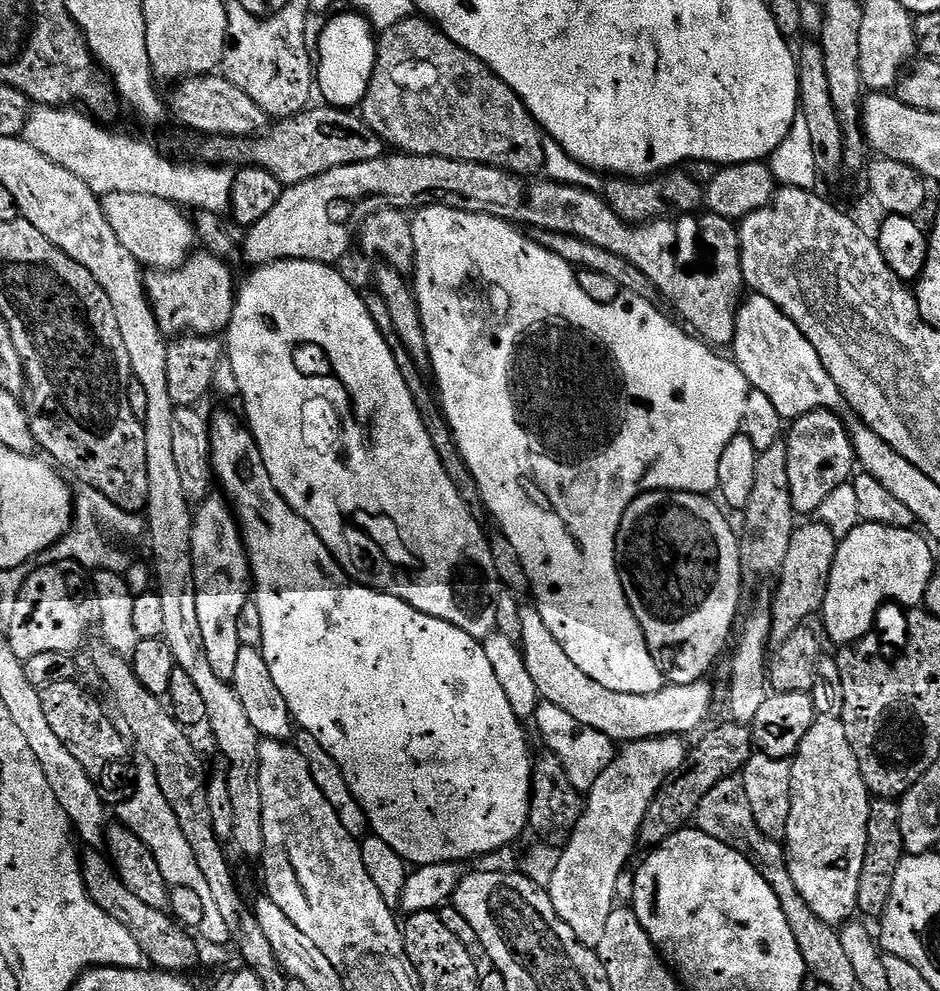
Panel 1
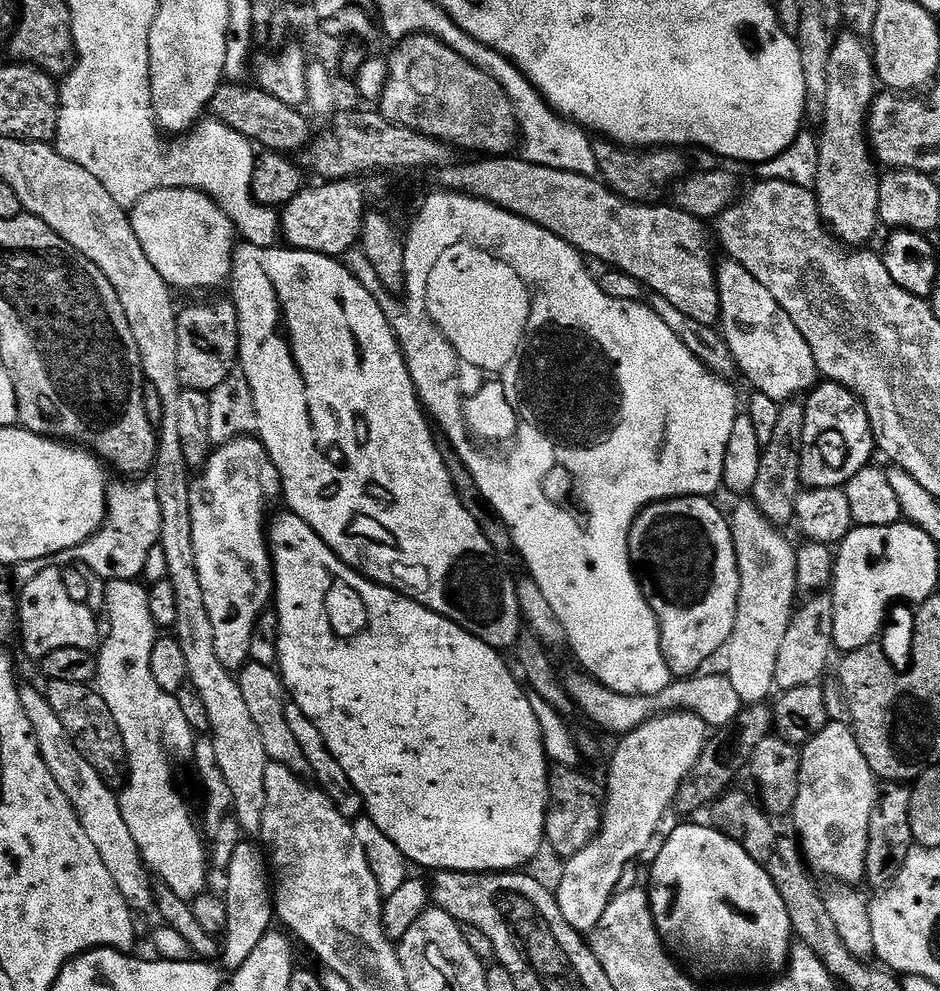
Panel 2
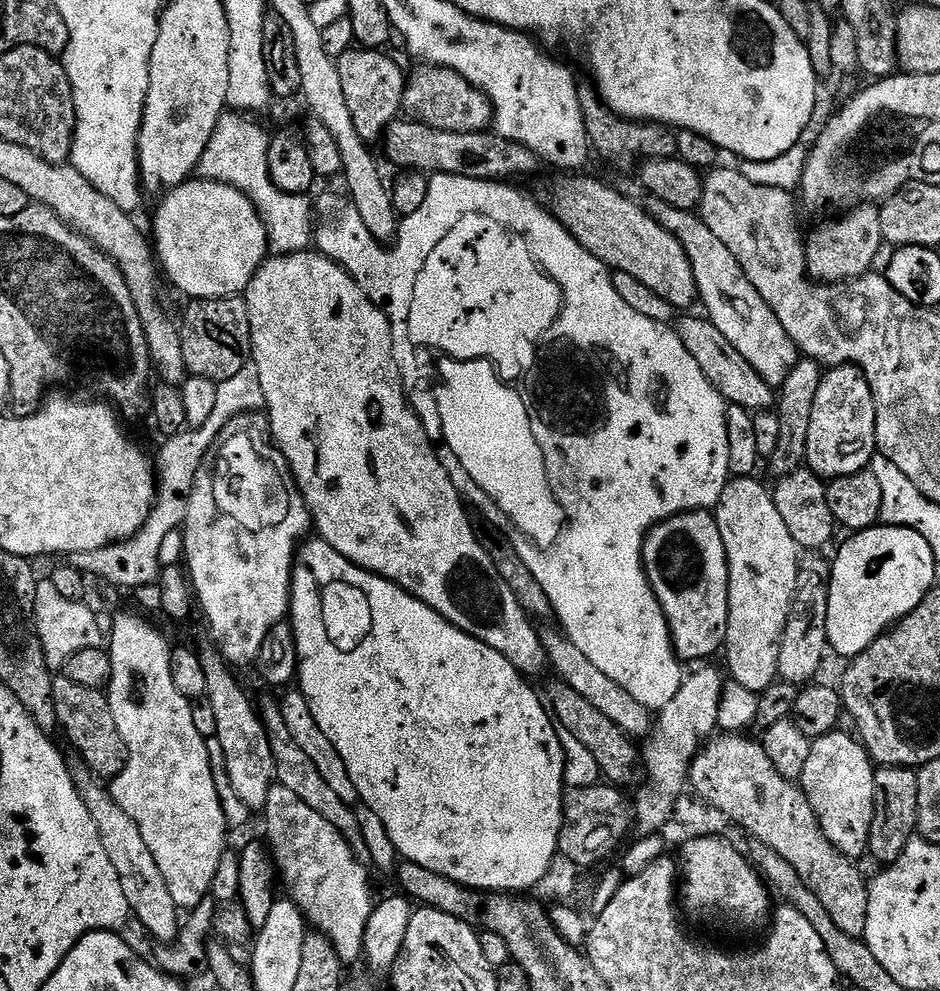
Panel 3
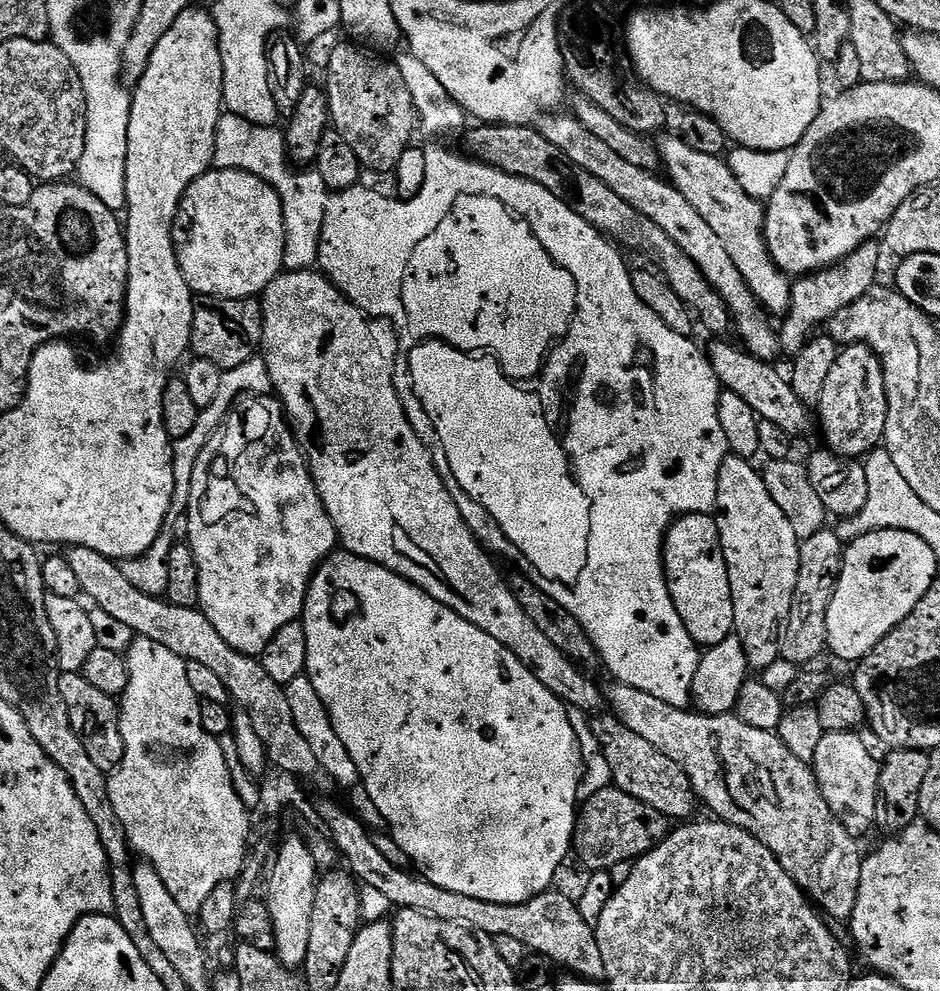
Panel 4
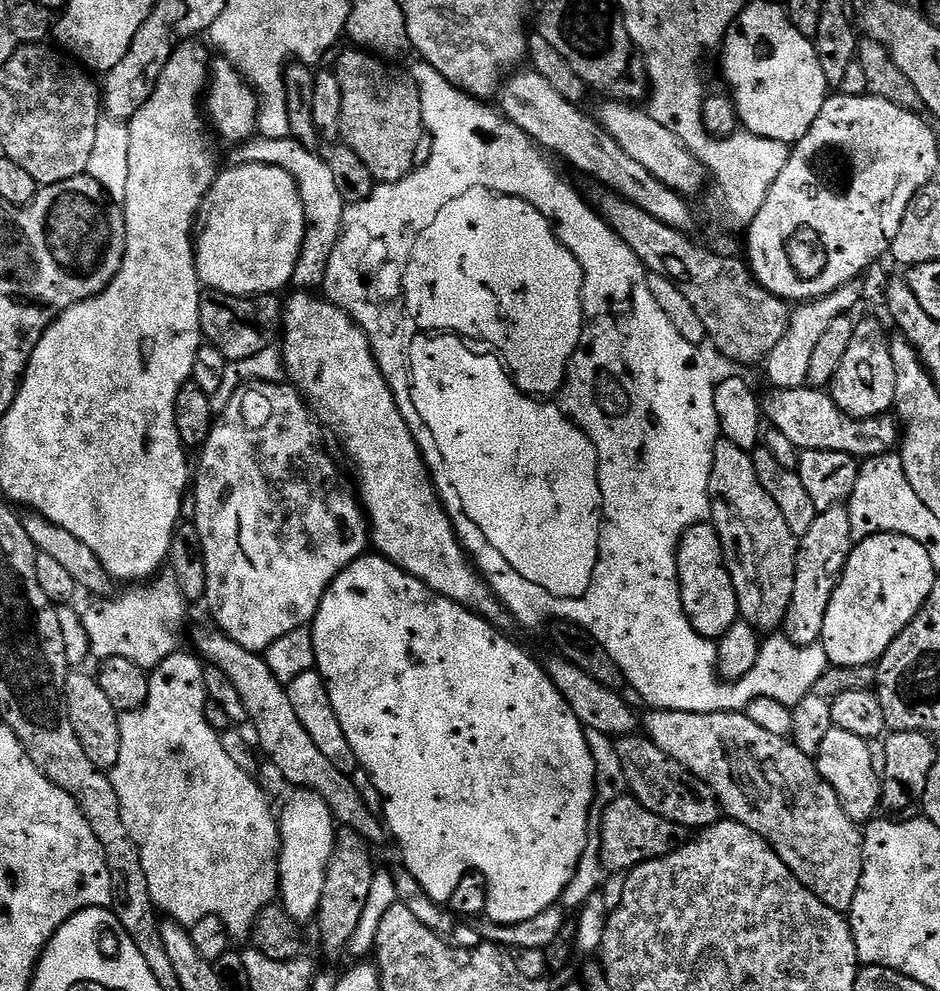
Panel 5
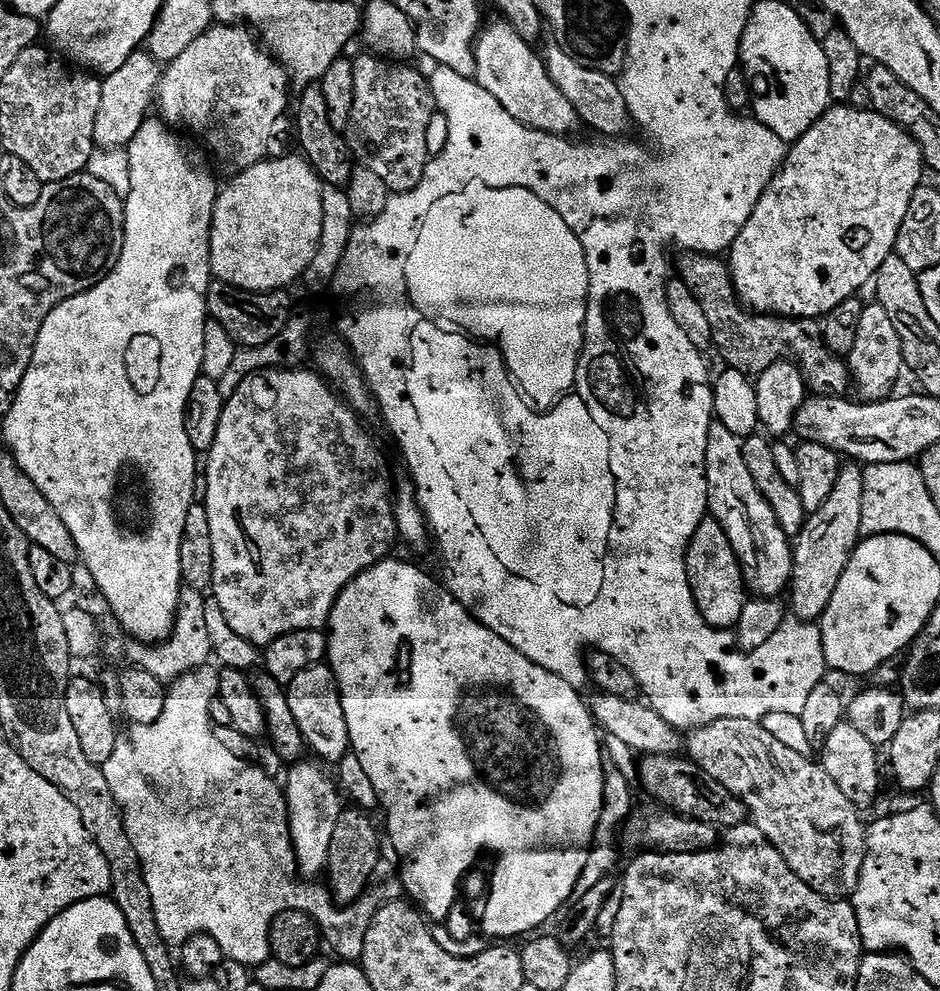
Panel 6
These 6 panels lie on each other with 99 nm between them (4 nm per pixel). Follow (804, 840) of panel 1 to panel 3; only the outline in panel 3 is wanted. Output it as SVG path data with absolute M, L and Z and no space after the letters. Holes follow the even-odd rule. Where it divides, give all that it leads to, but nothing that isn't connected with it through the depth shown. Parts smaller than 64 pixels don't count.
M835 731L812 740L812 749L806 758L806 766L802 766L798 783L804 789L804 793L808 795L808 801L816 815L816 824L822 834L844 856L859 858L860 855L863 857L867 853L870 822L874 818L874 806L876 805L875 777L874 761L856 736L847 736Z

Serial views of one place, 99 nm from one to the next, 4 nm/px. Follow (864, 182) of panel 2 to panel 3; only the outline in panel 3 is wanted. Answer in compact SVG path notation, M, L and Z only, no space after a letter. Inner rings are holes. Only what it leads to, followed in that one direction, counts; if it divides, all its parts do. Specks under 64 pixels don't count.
M865 202L849 208L837 220L828 220L806 240L808 275L821 284L842 284L845 280L857 280L873 271L880 248L885 247L882 234L882 218L875 203Z

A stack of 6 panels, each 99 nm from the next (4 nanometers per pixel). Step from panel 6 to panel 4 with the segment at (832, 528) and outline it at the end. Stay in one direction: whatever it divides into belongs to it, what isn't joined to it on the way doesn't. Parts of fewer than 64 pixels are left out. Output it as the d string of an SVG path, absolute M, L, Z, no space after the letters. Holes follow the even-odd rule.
M832 530L814 534L801 543L798 586L794 590L794 602L782 633L782 656L792 664L808 666L813 663L811 660L815 656L825 655L828 643L826 610L830 606L830 598L836 591L836 583L842 579L845 547Z

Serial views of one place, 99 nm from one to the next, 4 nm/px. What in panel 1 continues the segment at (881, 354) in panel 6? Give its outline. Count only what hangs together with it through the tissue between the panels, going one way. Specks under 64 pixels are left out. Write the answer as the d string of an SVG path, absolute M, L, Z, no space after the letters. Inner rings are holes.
M832 410L811 412L791 421L787 429L786 474L790 474L792 508L798 514L819 513L822 502L826 502L830 490L849 483L853 475L852 464L854 468L857 459L856 451L852 449L850 428L847 423L844 425L836 415L837 413Z

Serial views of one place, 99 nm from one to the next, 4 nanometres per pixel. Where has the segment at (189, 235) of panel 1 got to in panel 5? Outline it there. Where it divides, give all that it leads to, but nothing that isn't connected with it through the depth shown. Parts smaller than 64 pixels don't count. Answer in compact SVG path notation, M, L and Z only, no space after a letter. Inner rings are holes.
M236 164L217 175L200 207L194 229L196 273L205 289L264 298L292 283L308 219L298 186L286 170Z

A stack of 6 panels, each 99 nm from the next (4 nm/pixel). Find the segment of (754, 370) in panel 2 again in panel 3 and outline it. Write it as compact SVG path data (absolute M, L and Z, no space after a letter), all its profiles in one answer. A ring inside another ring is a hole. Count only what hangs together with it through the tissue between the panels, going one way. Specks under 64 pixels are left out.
M649 199L646 204L648 215L655 218L658 223L670 234L682 242L686 254L690 258L690 266L694 270L694 282L698 293L699 303L704 303L703 311L706 319L730 341L730 346L766 378L766 382L773 386L780 386L786 382L788 372L798 361L798 353L790 334L782 330L782 322L774 318L774 310L766 306L762 294L754 290L752 283L746 278L746 270L730 254L730 250L706 226L695 211L678 210L661 200Z

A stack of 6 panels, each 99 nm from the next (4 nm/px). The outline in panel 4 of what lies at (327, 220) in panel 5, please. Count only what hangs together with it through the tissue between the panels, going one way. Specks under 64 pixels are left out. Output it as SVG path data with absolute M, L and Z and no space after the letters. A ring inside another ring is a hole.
M231 114L220 117L220 131L216 134L217 169L233 168L249 172L266 182L282 198L286 222L286 254L284 266L290 272L307 272L317 267L322 242L322 224L326 218L326 202L329 198L326 182L318 170L297 170L289 155L288 142L279 127L258 126Z

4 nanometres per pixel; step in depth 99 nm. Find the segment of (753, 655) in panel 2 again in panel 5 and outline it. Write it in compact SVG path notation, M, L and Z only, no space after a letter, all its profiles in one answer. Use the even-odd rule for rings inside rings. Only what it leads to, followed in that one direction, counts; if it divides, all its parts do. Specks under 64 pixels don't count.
M723 438L714 446L710 494L712 495L710 523L716 527L716 533L722 542L724 563L727 564L728 573L734 582L743 623L752 625L761 634L775 633L783 625L790 606L790 598L794 594L798 538L790 530L790 526L786 526L786 519L770 494L762 488L751 455L734 446L734 442Z

